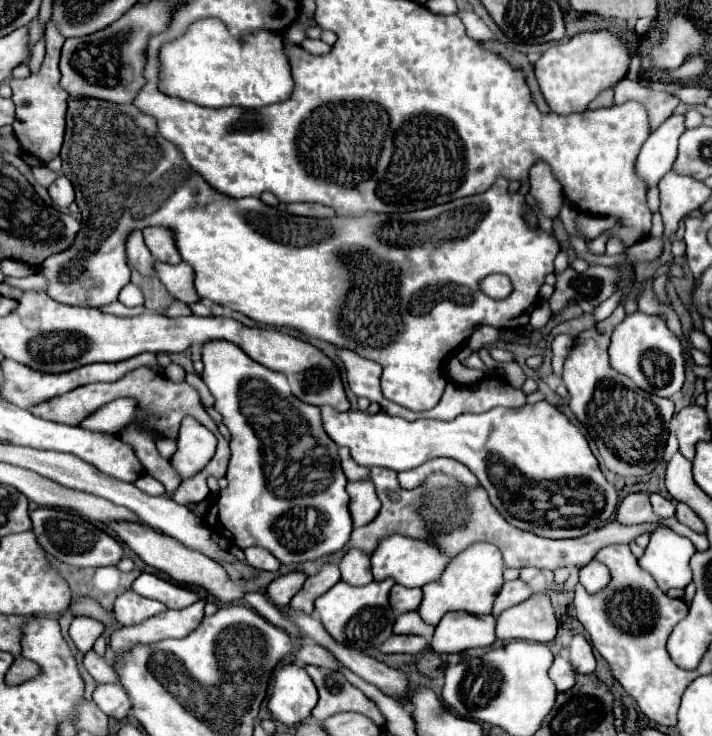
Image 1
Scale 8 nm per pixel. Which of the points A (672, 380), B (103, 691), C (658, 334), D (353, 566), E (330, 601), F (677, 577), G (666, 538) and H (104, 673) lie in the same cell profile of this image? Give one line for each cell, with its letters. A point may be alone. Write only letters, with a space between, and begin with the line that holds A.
A C
B
D
E
F G
H

